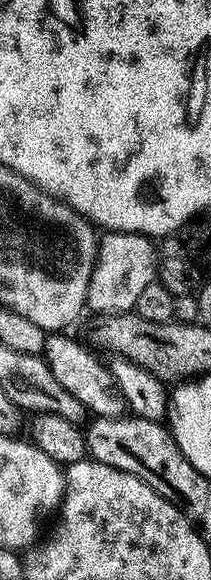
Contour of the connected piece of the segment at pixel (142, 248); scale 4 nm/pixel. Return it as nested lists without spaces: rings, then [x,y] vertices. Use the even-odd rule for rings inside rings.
[[[105,231],[96,245],[96,265],[88,287],[87,311],[101,312],[104,318],[131,313],[142,290],[146,290],[157,276],[158,248],[149,237],[137,232]]]

